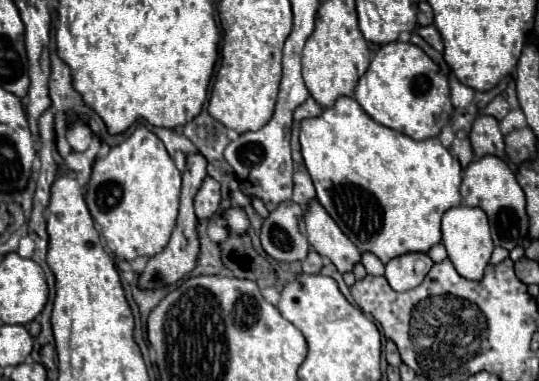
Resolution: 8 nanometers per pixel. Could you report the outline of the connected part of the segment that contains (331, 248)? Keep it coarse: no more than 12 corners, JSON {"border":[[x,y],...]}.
{"border":[[312,199],[304,211],[308,243],[340,273],[362,253],[326,209]]}

